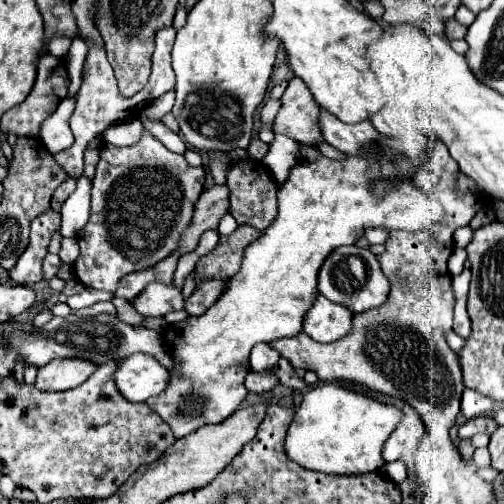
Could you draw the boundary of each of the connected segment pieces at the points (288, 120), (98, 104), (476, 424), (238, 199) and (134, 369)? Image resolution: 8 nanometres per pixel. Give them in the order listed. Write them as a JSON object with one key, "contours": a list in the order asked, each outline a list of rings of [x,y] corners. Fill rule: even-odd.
{"contours":[[[[293,78],[281,96],[283,104],[273,120],[273,128],[279,134],[285,134],[301,144],[317,144],[323,140],[319,132],[319,104],[311,96],[307,84],[299,78]]],[[[89,46],[89,52],[87,52],[87,60],[85,60],[85,66],[83,66],[83,74],[85,74],[85,80],[81,84],[81,90],[77,94],[77,108],[69,120],[69,126],[73,130],[73,136],[75,136],[75,142],[71,148],[67,150],[61,150],[57,154],[53,154],[55,162],[73,178],[81,176],[83,172],[83,152],[85,148],[89,146],[91,140],[95,140],[109,124],[113,122],[121,122],[121,120],[129,120],[129,118],[137,118],[139,112],[155,98],[159,98],[165,90],[173,88],[175,84],[175,74],[171,76],[171,70],[167,70],[167,74],[163,74],[163,78],[159,74],[153,74],[147,82],[147,86],[137,92],[135,96],[127,98],[123,96],[119,90],[117,90],[117,82],[115,82],[115,76],[113,72],[109,70],[109,62],[107,62],[107,56],[105,56],[105,50],[103,48],[95,48],[95,46]]],[[[477,416],[477,418],[471,418],[459,426],[459,438],[471,438],[479,432],[491,434],[495,428],[497,428],[497,424],[489,416]]],[[[253,158],[239,160],[231,166],[227,174],[227,186],[231,190],[231,208],[229,212],[235,216],[239,224],[251,224],[259,230],[265,230],[277,216],[277,184],[271,176],[271,170]]],[[[129,356],[127,360],[119,360],[115,368],[115,386],[121,392],[121,396],[129,402],[145,402],[151,396],[157,396],[169,380],[167,368],[163,368],[153,356]]]]}

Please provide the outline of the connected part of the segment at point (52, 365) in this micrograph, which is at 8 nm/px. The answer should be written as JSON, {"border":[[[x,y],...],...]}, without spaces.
{"border":[[[51,360],[49,364],[41,366],[37,372],[37,380],[35,380],[35,388],[43,390],[43,392],[63,392],[63,390],[71,390],[79,384],[83,384],[93,372],[95,372],[95,364],[87,364],[87,360]]]}

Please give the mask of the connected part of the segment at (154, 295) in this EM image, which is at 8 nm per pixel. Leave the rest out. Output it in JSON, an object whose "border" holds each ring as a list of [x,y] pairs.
{"border":[[[151,282],[139,296],[131,300],[131,304],[141,316],[165,316],[171,310],[183,308],[183,296],[173,284],[165,286]]]}

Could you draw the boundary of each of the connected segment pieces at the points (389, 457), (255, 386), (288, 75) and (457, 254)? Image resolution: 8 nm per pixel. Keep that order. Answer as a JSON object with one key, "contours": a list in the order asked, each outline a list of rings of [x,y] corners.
{"contours":[[[[403,404],[403,410],[403,420],[397,424],[383,446],[385,462],[393,462],[403,458],[405,454],[411,454],[423,436],[423,422],[419,420],[419,416],[415,416],[415,410],[409,410],[407,404]]],[[[269,370],[269,372],[261,372],[261,374],[247,374],[247,380],[245,380],[249,392],[267,392],[267,390],[273,390],[277,384],[279,384],[279,378],[277,378],[277,372],[275,370]]],[[[283,58],[279,62],[279,66],[273,70],[273,84],[281,82],[281,80],[291,80],[291,78],[293,78],[293,72],[291,72],[291,68],[287,68],[287,60]]],[[[457,248],[457,250],[451,254],[451,258],[449,258],[449,272],[451,272],[451,274],[461,274],[465,260],[467,260],[467,252],[461,250],[461,248]]]]}

